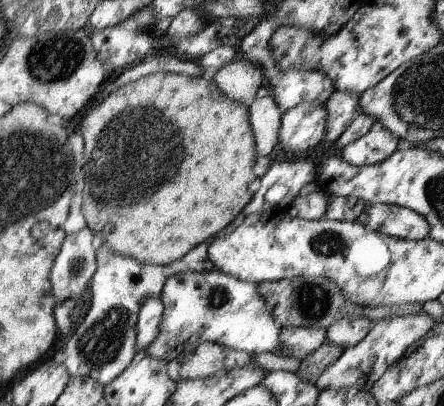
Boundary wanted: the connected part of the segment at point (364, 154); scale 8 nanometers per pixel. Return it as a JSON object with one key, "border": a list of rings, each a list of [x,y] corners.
{"border":[[[376,123],[362,138],[346,144],[342,148],[342,156],[352,166],[378,164],[397,150],[398,143],[399,139],[390,130]]]}

